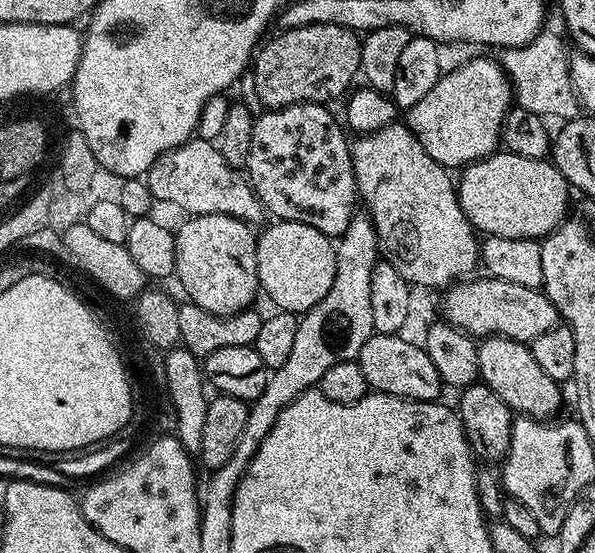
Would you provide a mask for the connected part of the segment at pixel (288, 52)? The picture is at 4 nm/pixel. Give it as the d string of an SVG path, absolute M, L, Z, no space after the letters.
M311 24L307 28L281 30L278 35L278 38L270 37L256 51L251 62L253 90L265 110L278 110L304 102L329 104L332 98L339 97L341 93L344 95L354 85L353 77L356 79L361 69L361 38L354 31L335 24Z

